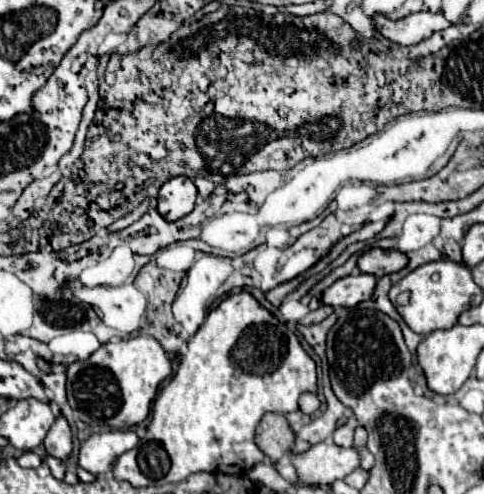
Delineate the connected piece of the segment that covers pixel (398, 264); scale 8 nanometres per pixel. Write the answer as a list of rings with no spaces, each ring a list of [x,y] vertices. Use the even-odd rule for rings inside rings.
[[[372,248],[368,252],[364,252],[358,258],[358,268],[364,274],[372,274],[372,276],[386,276],[392,272],[402,270],[408,264],[408,258],[398,252],[398,250],[382,250],[382,248]]]

